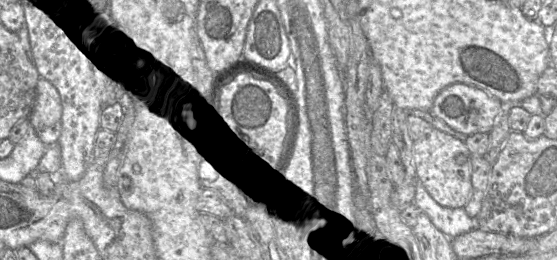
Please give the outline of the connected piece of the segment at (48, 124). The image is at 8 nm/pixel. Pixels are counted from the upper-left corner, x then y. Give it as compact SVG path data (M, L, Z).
M39 77L29 119L47 147L58 143L62 130L62 114L62 101L57 88L46 78Z

